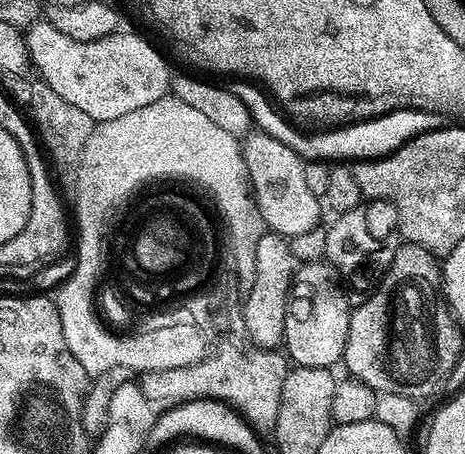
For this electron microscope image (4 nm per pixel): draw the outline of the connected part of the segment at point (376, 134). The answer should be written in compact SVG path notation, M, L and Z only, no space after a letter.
M236 82L231 85L231 89L235 96L242 98L242 106L246 106L246 110L250 110L252 123L261 133L273 136L278 142L284 143L305 162L374 160L388 155L389 152L395 152L413 136L418 136L421 132L430 132L434 128L445 127L446 124L445 117L439 116L437 112L421 112L418 108L406 108L388 112L385 116L376 116L372 119L350 123L347 126L329 127L327 130L312 130L316 132L299 132L298 129L291 128L291 126L296 126L293 126L281 115L277 105L255 83Z

